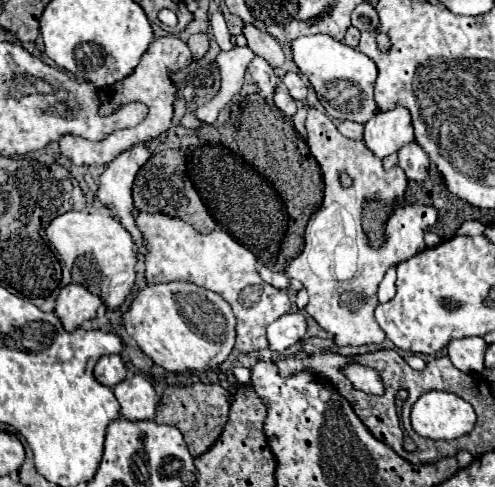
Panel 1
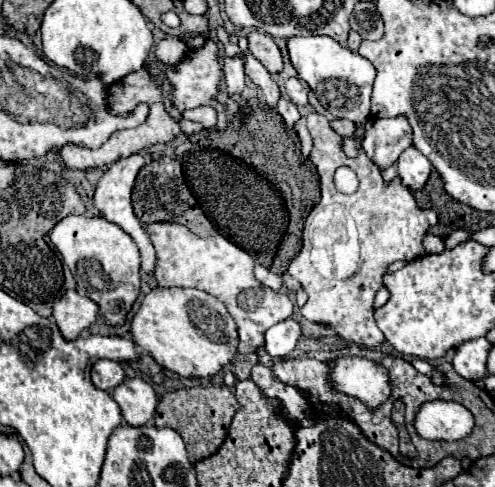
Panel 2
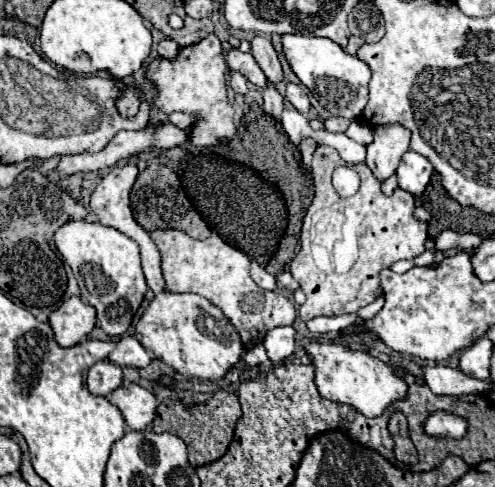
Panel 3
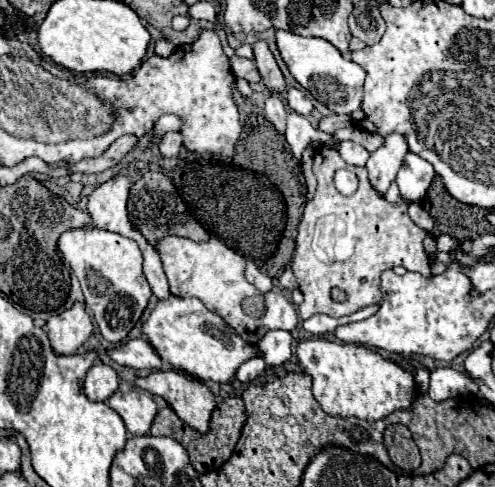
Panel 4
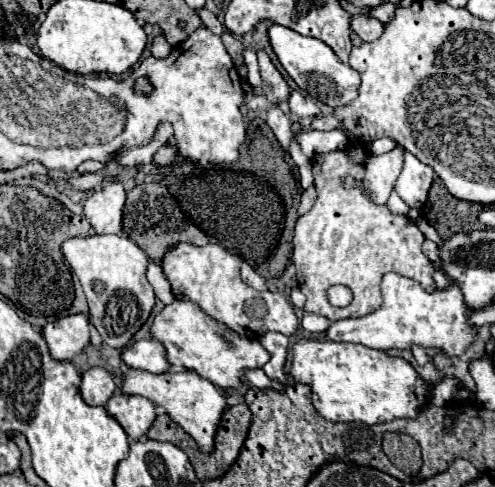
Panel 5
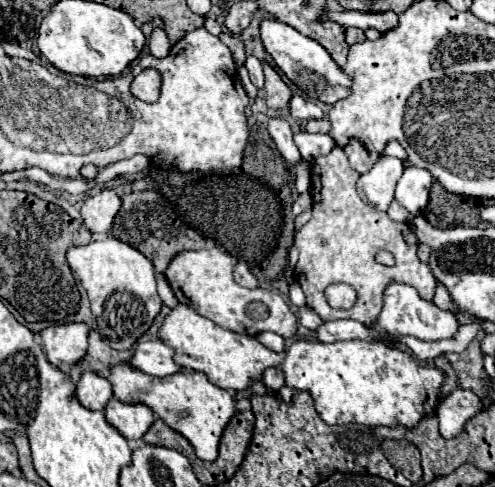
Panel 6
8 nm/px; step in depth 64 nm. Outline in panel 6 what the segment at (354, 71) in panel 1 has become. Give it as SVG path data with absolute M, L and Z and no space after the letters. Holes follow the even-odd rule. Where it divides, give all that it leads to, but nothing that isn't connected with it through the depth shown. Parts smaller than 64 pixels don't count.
M268 18L260 22L260 38L264 42L264 50L272 56L276 66L288 76L290 82L294 82L310 98L334 104L336 100L342 100L344 96L350 94L352 80L344 76L344 70L336 66L336 62L328 56L328 52L312 38L302 36L298 30L280 20L268 20Z

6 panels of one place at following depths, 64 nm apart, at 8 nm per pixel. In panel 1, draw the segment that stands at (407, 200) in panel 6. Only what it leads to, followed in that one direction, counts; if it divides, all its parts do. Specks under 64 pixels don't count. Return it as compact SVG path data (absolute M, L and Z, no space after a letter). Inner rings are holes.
M412 142L412 144L406 144L398 152L398 166L404 170L408 180L422 182L428 176L430 160L428 160L426 152L416 142Z

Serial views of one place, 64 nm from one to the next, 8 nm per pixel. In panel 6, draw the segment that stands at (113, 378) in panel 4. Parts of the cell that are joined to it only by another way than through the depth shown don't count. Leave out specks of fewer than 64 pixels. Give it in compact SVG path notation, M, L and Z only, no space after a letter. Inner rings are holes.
M84 372L80 382L76 384L76 398L88 410L104 410L104 406L112 398L112 386L102 376Z

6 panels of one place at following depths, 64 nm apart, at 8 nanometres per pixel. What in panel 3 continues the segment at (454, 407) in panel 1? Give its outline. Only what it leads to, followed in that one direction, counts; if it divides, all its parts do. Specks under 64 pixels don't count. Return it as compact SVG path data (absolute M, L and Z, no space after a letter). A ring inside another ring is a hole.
M436 412L432 416L428 416L428 420L424 422L424 428L430 436L444 436L444 438L460 438L466 432L468 422L452 416L448 412Z

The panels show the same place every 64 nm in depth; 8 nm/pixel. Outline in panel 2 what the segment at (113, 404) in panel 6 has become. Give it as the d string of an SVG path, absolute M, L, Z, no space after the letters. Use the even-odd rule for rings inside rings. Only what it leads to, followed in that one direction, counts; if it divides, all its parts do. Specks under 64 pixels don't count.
M140 376L126 378L120 386L116 386L110 392L112 400L120 406L122 416L128 426L144 426L154 418L158 396L152 390L148 382L144 382Z

